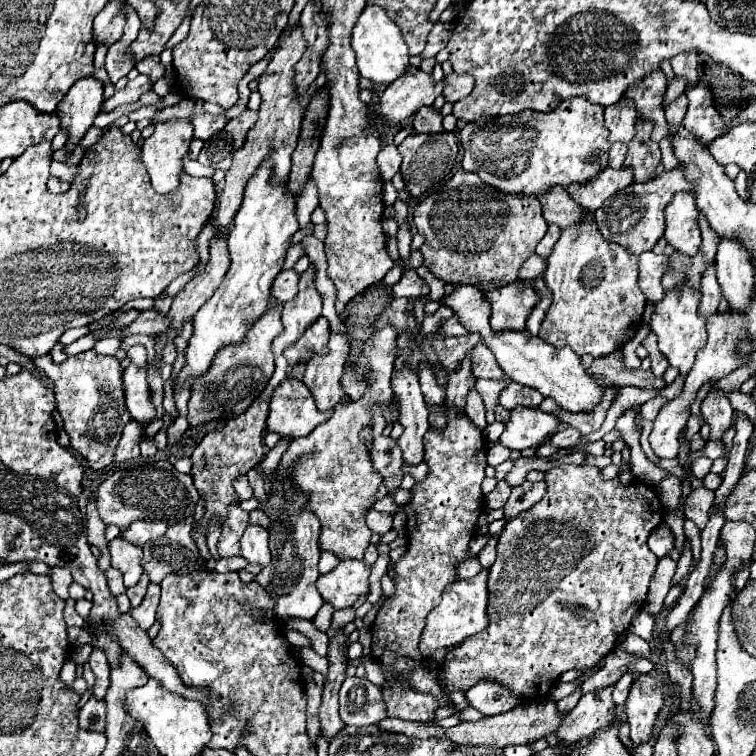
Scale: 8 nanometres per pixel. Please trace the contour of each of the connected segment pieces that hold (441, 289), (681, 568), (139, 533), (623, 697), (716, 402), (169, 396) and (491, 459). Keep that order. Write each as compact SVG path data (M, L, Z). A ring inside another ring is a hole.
M419 267L417 273L419 273L419 277L423 277L425 283L431 285L431 293L429 293L431 301L439 301L445 295L445 283L441 279L437 279L435 275L431 275L429 269L425 269L425 267Z
M685 539L685 545L683 545L683 553L681 553L679 561L677 561L677 569L675 569L675 575L671 577L671 585L679 583L679 581L681 581L681 579L683 579L683 577L689 573L691 565L693 565L693 557L691 557L691 545L689 545L689 539Z
M135 521L119 537L125 541L131 541L137 547L143 547L147 541L163 537L165 531L167 531L167 525L163 521Z
M625 673L625 675L615 683L613 699L615 699L617 705L623 705L623 703L627 701L627 697L629 697L629 689L631 689L633 681L635 681L635 675L633 675L633 673Z
M713 389L701 403L703 419L711 425L711 439L719 441L723 433L731 427L731 415L733 407L727 399L727 395L719 389Z
M170 379L164 383L163 407L165 411L171 415L173 419L171 422L172 424L175 421L175 418L178 416L178 411L175 405L173 387Z
M495 441L491 447L489 447L489 451L487 451L487 463L491 465L491 467L497 467L497 465L501 465L503 461L507 461L509 459L509 449L507 447L503 447L499 441Z

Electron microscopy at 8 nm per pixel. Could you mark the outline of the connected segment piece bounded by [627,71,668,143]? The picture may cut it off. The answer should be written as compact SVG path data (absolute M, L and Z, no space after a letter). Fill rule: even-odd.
M663 71L651 73L641 81L641 85L633 85L633 89L627 89L627 97L635 103L637 113L645 121L653 121L654 129L651 139L659 143L668 134L668 123L665 121L665 109L663 99L667 91L667 77Z

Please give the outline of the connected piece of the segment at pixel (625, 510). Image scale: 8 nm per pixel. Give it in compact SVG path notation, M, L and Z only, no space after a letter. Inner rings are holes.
M561 465L555 469L549 469L545 473L547 483L547 491L543 495L543 499L539 503L535 503L531 509L523 511L521 515L517 515L515 519L507 521L501 537L499 537L499 545L497 545L497 559L489 569L489 627L469 639L465 639L461 645L457 645L442 663L444 681L449 685L449 689L463 689L469 691L469 687L473 687L479 681L499 681L503 683L511 693L521 695L521 697L531 697L531 699L543 699L551 685L561 677L561 673L565 673L567 669L589 669L593 667L599 659L603 659L617 643L617 639L627 631L631 617L635 613L639 613L645 605L645 597L649 591L649 581L655 573L655 567L659 563L659 559L649 551L647 547L647 537L651 535L651 531L661 523L663 519L663 505L657 497L657 491L647 485L641 483L637 479L633 479L629 485L623 485L619 481L619 477L615 479L603 479L601 469L589 467L589 465ZM583 607L583 615L577 615L575 609Z

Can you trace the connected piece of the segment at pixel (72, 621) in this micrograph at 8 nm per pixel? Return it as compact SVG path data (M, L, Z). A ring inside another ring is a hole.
M69 599L67 605L65 605L65 621L67 621L68 627L83 627L85 624L85 619L81 619L81 617L77 615L77 611L75 611L75 601L73 601L73 599Z

